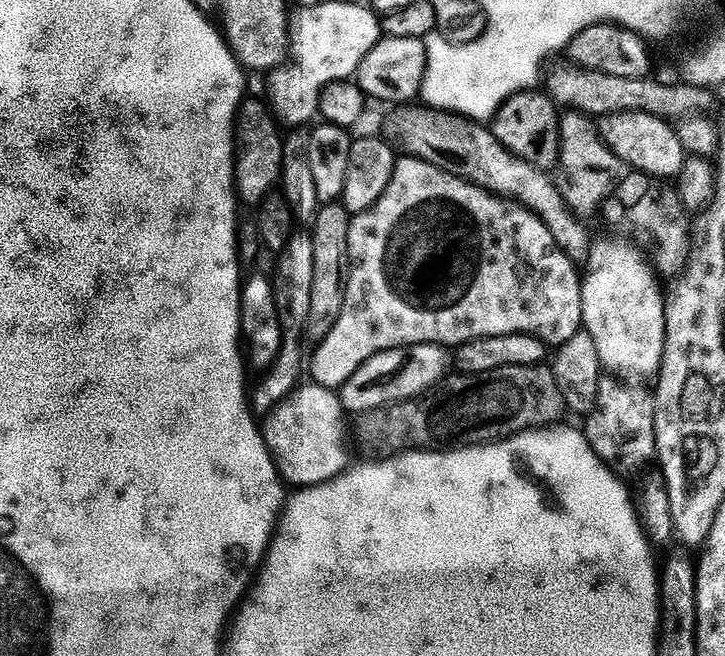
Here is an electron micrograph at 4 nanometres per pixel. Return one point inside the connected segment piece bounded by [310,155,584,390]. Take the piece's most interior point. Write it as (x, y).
(436, 260)

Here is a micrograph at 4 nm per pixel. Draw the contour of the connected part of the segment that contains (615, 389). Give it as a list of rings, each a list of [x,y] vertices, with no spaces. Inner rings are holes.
[[[601,377],[599,384],[599,408],[587,417],[588,428],[586,427],[586,435],[592,447],[595,448],[597,456],[620,477],[621,481],[628,482],[632,472],[642,471],[652,460],[652,456],[648,452],[652,452],[656,448],[655,424],[657,413],[655,411],[653,411],[654,413],[624,412],[631,406],[632,400],[648,399],[649,401],[651,396],[651,391],[646,391],[643,385],[628,387],[615,377]],[[635,448],[640,452],[632,452]]]

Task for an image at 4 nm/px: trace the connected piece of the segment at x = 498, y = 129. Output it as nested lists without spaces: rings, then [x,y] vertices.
[[[540,90],[522,91],[504,101],[491,121],[490,127],[498,142],[502,142],[502,146],[506,146],[515,156],[535,164],[538,168],[547,169],[548,164],[557,163],[560,155],[560,118],[561,113],[551,96]]]

